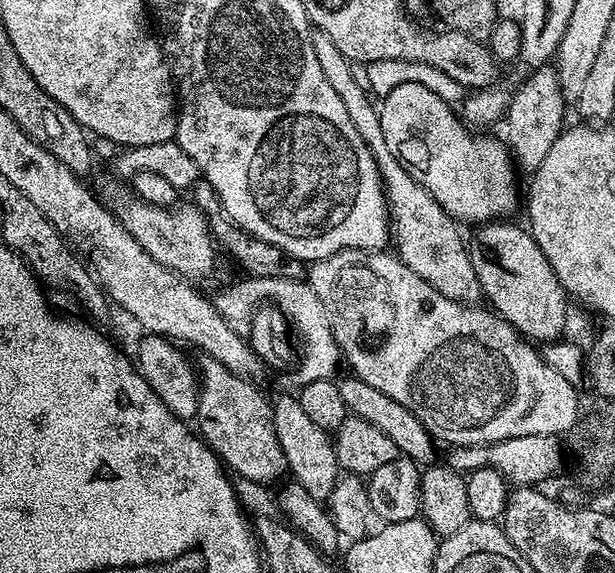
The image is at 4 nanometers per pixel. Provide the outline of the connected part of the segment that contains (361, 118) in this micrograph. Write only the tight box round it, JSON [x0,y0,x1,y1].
[311,31,481,302]

